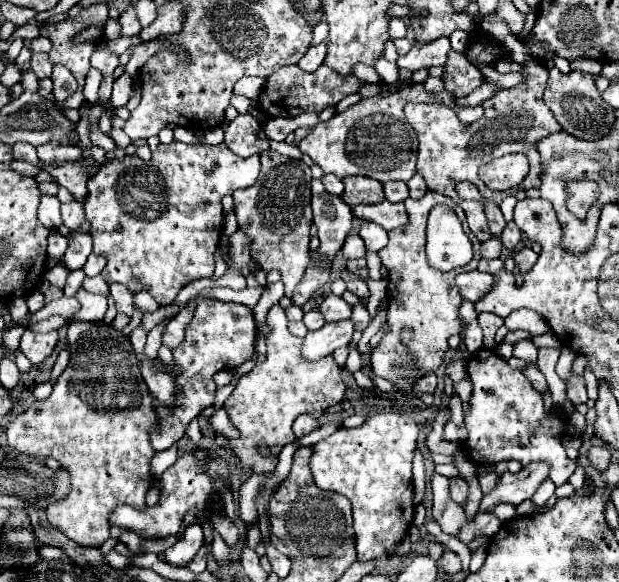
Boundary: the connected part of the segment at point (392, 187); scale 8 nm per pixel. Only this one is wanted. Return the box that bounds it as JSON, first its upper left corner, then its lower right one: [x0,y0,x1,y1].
[384,182,408,204]

